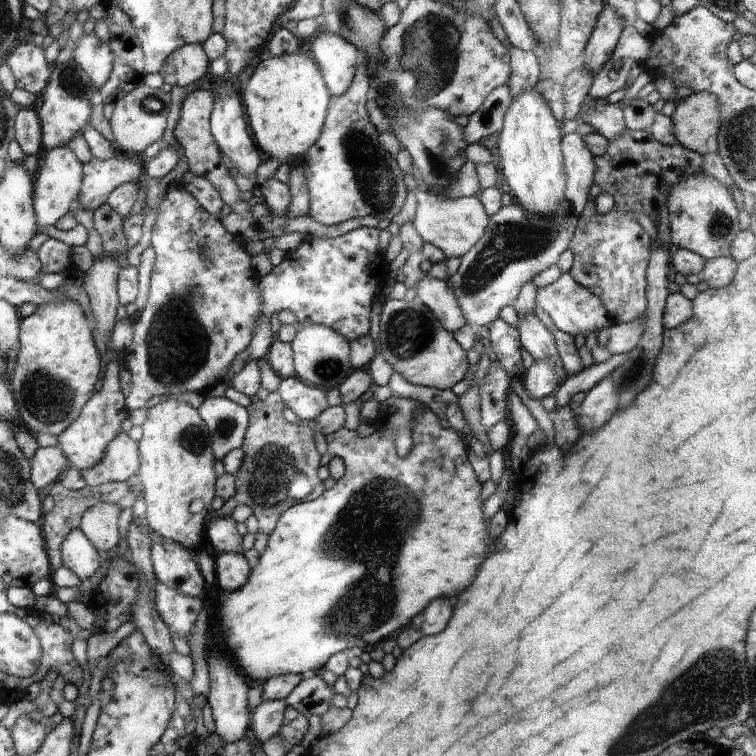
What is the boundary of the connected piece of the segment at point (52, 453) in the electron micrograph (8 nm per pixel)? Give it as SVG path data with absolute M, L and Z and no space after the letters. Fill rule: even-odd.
M42 447L37 449L33 459L33 481L36 488L45 488L60 480L70 464L61 448Z

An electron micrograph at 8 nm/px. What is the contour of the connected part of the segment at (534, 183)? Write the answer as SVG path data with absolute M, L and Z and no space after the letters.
M536 89L530 92L524 92L516 98L512 98L510 108L504 114L504 126L500 130L498 136L498 156L500 156L500 170L502 177L502 185L509 191L515 202L526 211L532 214L540 214L546 216L552 213L560 204L560 200L564 200L564 192L566 192L566 176L564 176L564 164L562 164L562 154L560 152L560 128L558 128L557 118L552 116L551 107L547 100L544 100Z

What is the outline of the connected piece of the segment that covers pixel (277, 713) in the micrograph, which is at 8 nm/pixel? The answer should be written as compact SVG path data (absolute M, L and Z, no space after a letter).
M285 699L263 700L252 712L253 735L261 744L280 732L286 706Z

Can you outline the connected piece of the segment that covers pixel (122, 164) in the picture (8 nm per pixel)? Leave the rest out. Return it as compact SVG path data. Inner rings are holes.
M118 154L110 160L92 157L83 163L83 178L77 202L86 210L96 210L106 203L110 192L122 184L138 182L142 174L141 159Z

